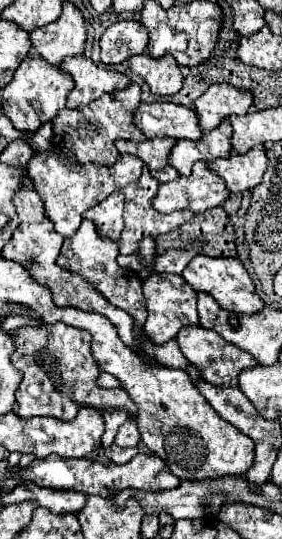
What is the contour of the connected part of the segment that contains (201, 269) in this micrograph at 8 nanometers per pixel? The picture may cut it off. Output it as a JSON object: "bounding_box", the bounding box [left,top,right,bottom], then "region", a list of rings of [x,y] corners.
{"bounding_box":[182,255,264,315],"region":[[[196,255],[188,267],[182,271],[182,277],[188,285],[192,285],[196,291],[210,293],[222,309],[226,309],[232,315],[254,315],[264,307],[264,301],[256,293],[256,285],[250,279],[248,271],[244,269],[242,261],[238,257],[208,257],[208,255]]]}

